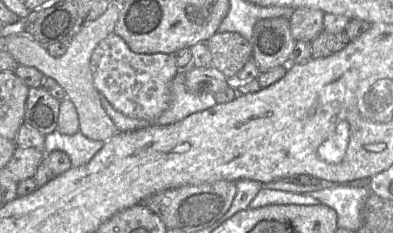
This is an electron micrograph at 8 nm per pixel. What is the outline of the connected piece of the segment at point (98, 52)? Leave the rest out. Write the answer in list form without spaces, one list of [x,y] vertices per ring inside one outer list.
[[[114,32],[95,47],[90,59],[90,69],[95,88],[116,111],[144,120],[155,120],[169,107],[171,83],[179,72],[171,54],[135,53]]]

